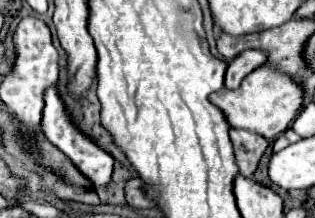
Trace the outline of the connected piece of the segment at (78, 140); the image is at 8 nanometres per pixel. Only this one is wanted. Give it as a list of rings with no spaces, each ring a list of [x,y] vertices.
[[[50,87],[46,91],[46,107],[42,111],[42,133],[46,135],[46,139],[50,143],[54,143],[60,151],[64,151],[64,155],[68,155],[72,159],[72,163],[92,181],[94,187],[106,187],[110,183],[114,159],[74,127],[74,123],[70,121],[68,113],[66,113],[66,109],[56,93],[56,87]]]

